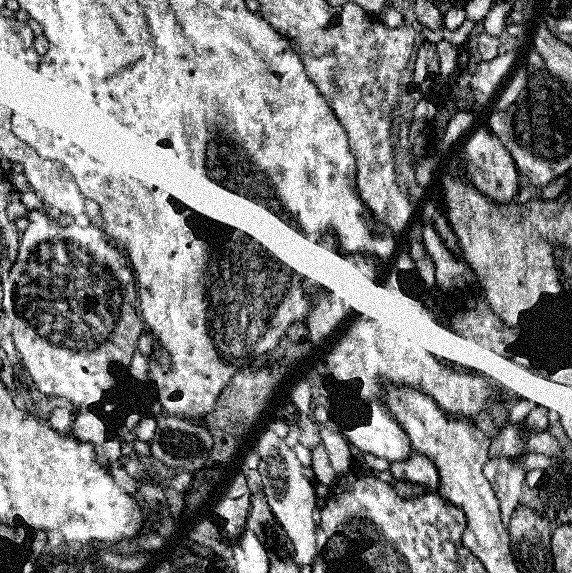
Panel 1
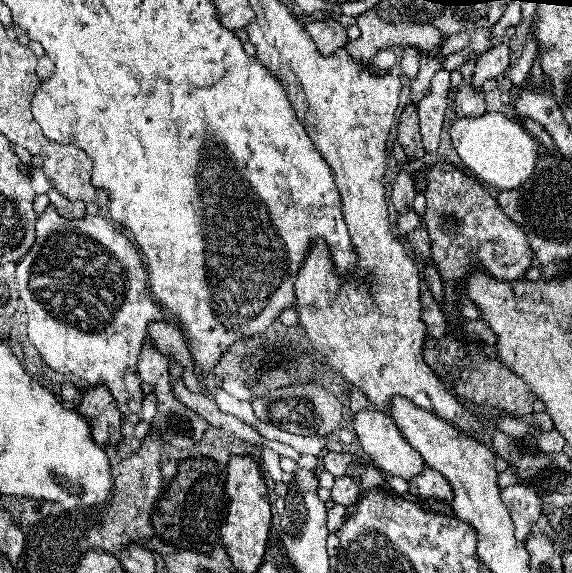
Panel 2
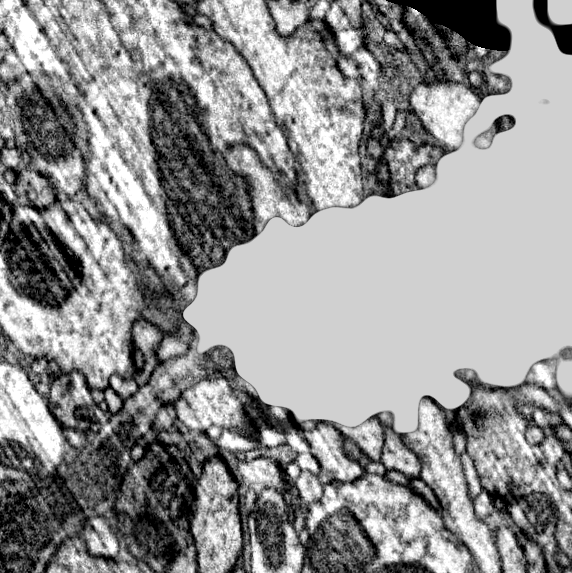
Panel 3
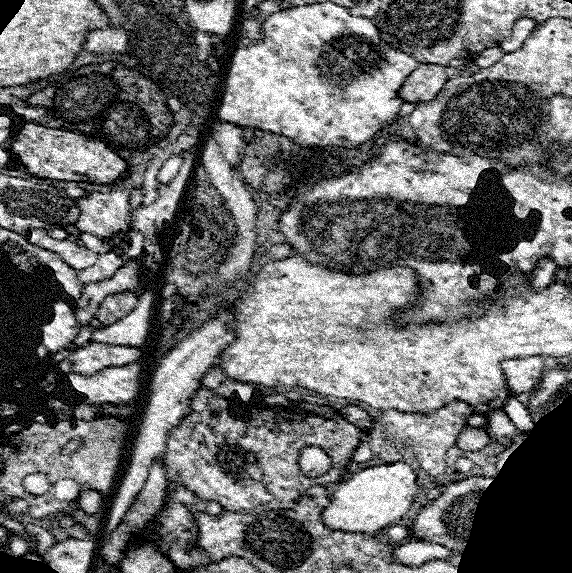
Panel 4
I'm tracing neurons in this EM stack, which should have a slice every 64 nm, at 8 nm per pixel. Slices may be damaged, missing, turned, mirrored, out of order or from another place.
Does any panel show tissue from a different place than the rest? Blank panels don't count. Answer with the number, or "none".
none

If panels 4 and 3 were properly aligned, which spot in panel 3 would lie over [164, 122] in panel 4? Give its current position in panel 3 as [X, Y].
[155, 454]

